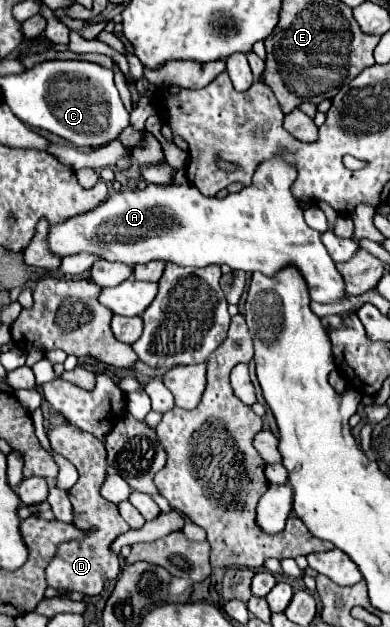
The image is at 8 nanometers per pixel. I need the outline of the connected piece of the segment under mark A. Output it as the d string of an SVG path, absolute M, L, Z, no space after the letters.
M272 158L258 166L252 186L242 188L236 194L228 194L222 200L202 196L190 182L184 182L180 186L148 184L144 190L126 188L114 192L108 200L104 200L104 204L100 204L100 208L94 208L92 212L84 212L80 216L74 216L72 220L64 220L60 224L50 226L46 242L50 252L60 260L66 256L88 252L100 256L102 260L122 262L128 266L152 260L174 262L178 266L198 266L198 268L204 268L208 264L228 264L232 270L262 272L266 276L274 276L284 266L294 266L304 276L312 300L322 304L340 302L348 298L348 294L344 292L344 278L340 276L332 258L328 256L320 240L320 234L304 222L302 208L290 194L294 178L296 170L288 162Z

